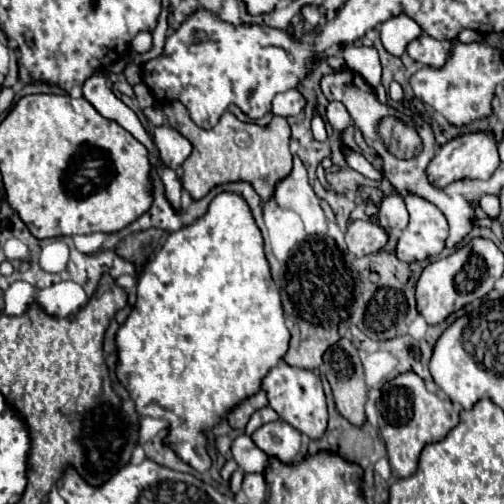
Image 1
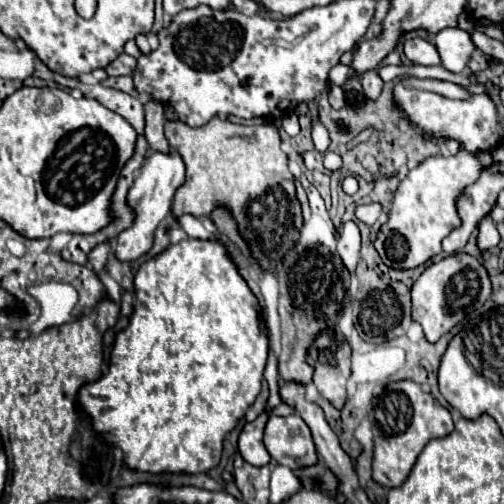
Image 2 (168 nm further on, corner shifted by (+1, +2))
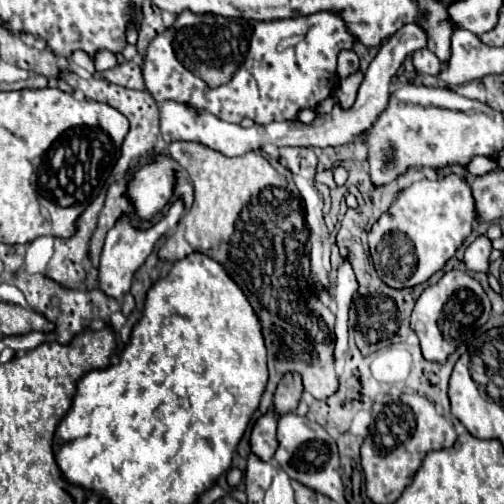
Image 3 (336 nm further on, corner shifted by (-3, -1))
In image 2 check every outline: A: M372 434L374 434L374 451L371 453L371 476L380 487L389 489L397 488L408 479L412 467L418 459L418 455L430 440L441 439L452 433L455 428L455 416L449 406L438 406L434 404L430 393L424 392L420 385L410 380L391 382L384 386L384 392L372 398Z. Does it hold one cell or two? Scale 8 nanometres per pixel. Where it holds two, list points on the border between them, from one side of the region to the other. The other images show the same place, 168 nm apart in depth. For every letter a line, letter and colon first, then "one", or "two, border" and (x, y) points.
A: one

